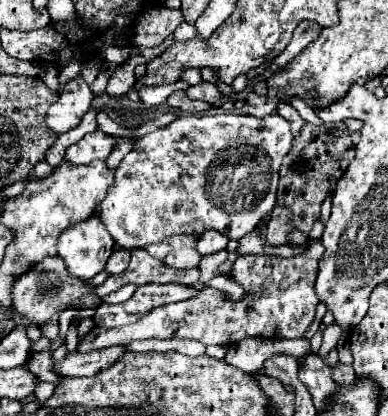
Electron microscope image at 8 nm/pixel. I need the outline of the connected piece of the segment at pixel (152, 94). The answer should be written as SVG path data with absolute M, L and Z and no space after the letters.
M177 80L177 84L161 84L161 88L139 88L137 94L139 94L139 100L147 106L159 106L167 100L167 96L173 92L173 90L185 90L189 88L189 84L185 80Z

